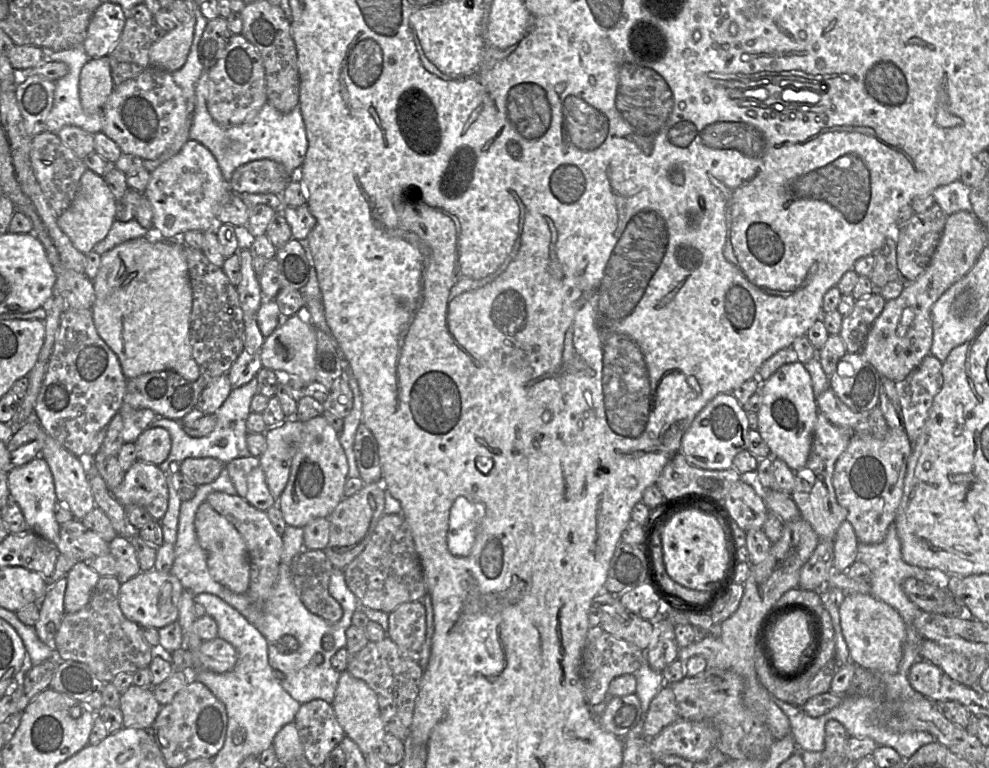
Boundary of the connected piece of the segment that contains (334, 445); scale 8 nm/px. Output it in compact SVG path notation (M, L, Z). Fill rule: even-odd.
M323 415L305 421L303 437L292 459L287 485L277 501L285 523L303 528L317 518L329 518L345 497L347 479L348 462L338 432Z

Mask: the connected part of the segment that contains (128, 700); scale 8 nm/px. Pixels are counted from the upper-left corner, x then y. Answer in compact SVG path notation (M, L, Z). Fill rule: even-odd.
M132 684L120 696L123 726L151 731L161 706L154 696L153 687Z

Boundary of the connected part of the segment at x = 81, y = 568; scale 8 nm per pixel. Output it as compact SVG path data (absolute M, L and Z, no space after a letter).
M78 561L67 573L64 595L66 614L75 613L85 607L99 581L100 575L87 562Z

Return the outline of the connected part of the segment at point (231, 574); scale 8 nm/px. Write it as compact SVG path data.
M206 501L198 507L194 524L198 541L206 552L207 566L213 579L235 593L246 593L250 584L249 555L245 541L235 526Z

